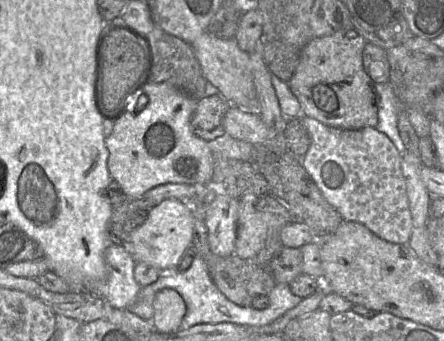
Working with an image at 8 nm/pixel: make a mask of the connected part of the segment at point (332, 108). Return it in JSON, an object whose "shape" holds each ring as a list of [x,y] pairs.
{"shape":[[[353,29],[314,37],[303,47],[296,70],[288,81],[292,93],[302,107],[303,116],[339,129],[358,130],[365,127],[376,127],[378,111],[375,82],[366,73],[363,64],[363,52],[367,43],[368,41]]]}

